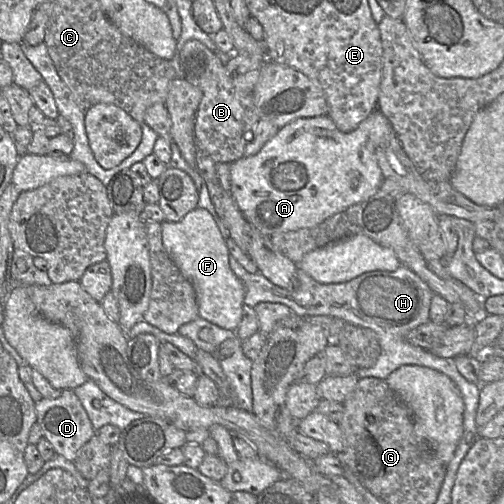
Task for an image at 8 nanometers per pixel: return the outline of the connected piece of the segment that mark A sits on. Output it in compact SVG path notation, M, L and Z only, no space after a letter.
M378 108L351 132L340 131L328 115L299 118L280 128L257 154L230 164L230 193L247 221L268 237L311 228L378 191L383 176L376 149L389 147L396 139L392 124Z

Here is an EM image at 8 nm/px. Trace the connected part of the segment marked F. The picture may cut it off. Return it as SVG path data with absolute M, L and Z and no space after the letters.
M197 207L178 222L164 221L163 246L196 292L199 317L216 326L236 331L242 321L245 288L229 265L229 251L212 215Z

